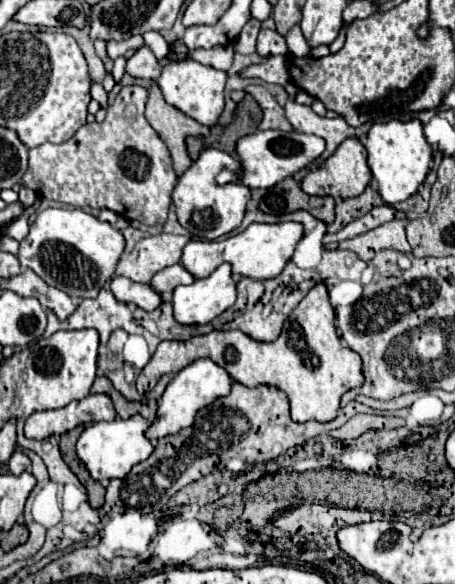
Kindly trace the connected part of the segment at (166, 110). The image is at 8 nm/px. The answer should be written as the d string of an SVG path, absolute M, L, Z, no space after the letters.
M128 73L122 77L122 83L120 83L120 85L116 85L116 89L108 95L108 97L110 97L110 101L116 97L118 87L122 87L122 85L134 85L134 83L136 83L136 85L142 85L142 87L146 87L146 89L148 89L150 97L148 97L148 103L146 103L146 119L148 119L148 123L152 125L152 129L160 135L160 139L168 145L170 155L172 155L172 161L174 161L174 171L176 171L176 175L178 175L178 177L182 177L182 171L186 171L186 167L190 167L190 163L192 163L192 159L188 157L188 149L186 149L186 137L200 137L200 135L208 135L208 133L210 133L210 127L200 125L198 121L194 121L194 119L186 117L186 115L184 115L182 111L178 111L176 107L168 105L168 103L164 101L162 91L160 91L160 87L156 85L156 81L134 79L134 77L130 77Z

